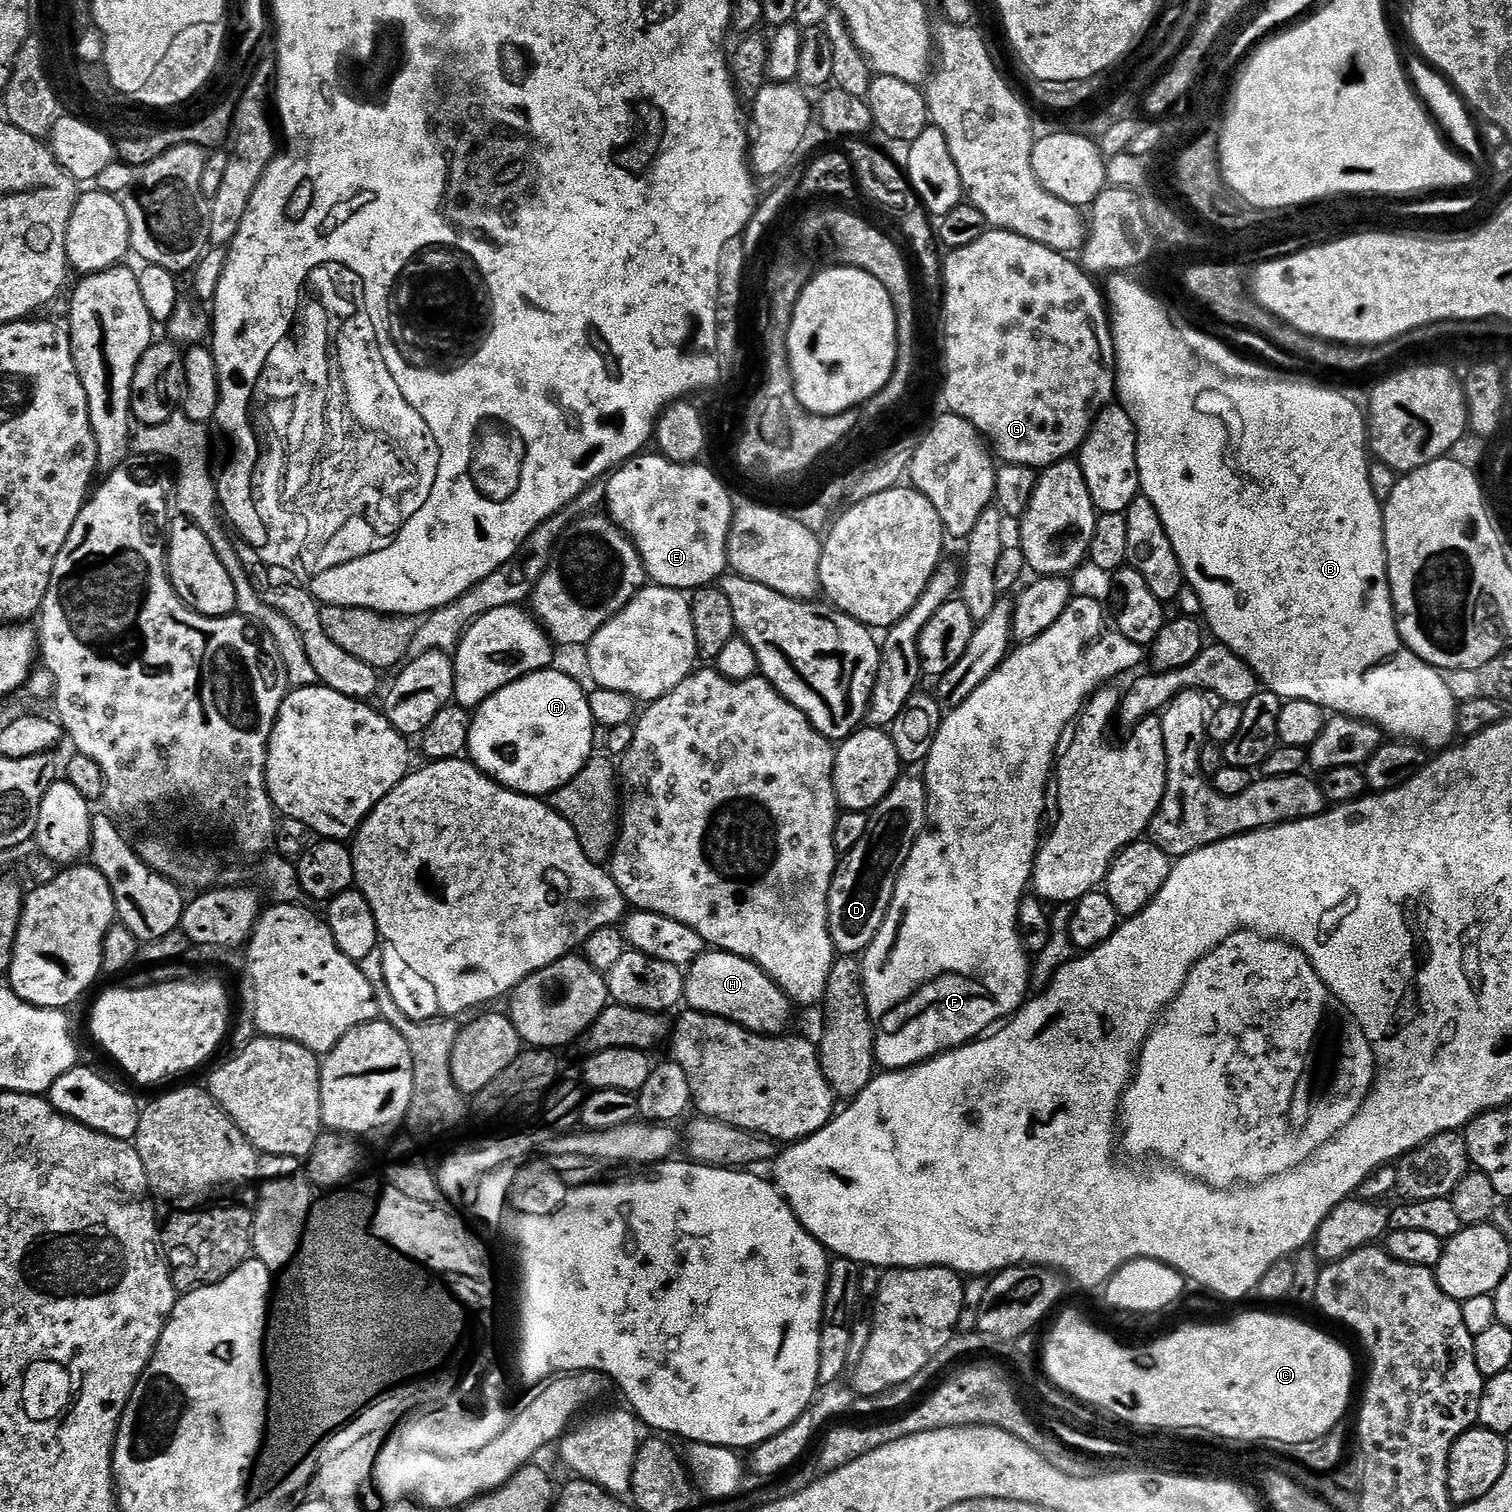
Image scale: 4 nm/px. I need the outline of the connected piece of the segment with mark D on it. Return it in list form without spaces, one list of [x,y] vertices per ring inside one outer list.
[[[907,776],[897,780],[890,794],[886,794],[879,813],[881,816],[875,817],[865,840],[858,842],[843,857],[836,880],[832,883],[828,915],[832,939],[841,953],[860,954],[871,948],[874,938],[888,921],[892,899],[896,897],[896,885],[912,859],[916,843],[929,827],[930,793],[927,783],[921,777],[919,780],[916,776]]]

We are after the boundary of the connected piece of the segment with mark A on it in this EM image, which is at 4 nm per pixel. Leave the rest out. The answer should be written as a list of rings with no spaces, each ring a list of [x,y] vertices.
[[[555,667],[544,669],[543,672],[535,672],[529,676],[523,676],[520,680],[515,680],[510,686],[506,686],[502,690],[498,690],[490,698],[486,698],[479,708],[475,709],[472,717],[472,729],[469,734],[469,742],[467,751],[470,753],[470,759],[476,767],[482,769],[487,776],[493,780],[503,784],[505,788],[513,788],[516,792],[521,792],[527,796],[539,796],[541,798],[551,797],[553,794],[559,793],[561,788],[565,788],[576,775],[589,767],[592,756],[592,747],[596,744],[596,730],[598,731],[598,723],[594,713],[591,712],[591,702],[589,693],[584,692],[584,688],[572,676],[567,676],[564,672],[556,672]]]

